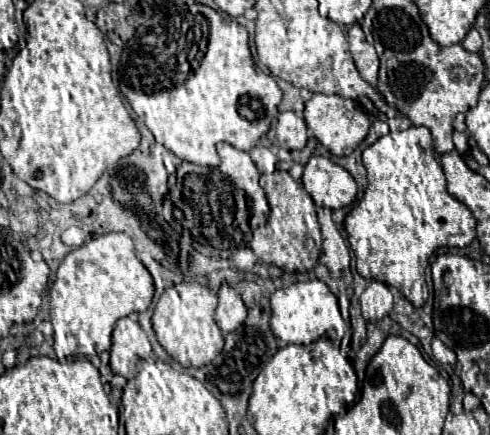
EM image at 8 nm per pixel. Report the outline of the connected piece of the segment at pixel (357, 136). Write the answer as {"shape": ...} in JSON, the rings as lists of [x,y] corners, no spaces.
{"shape":[[[313,94],[313,98],[305,102],[305,122],[313,136],[321,142],[321,146],[335,156],[349,156],[363,142],[371,126],[369,116],[357,108],[355,100],[327,94]]]}

